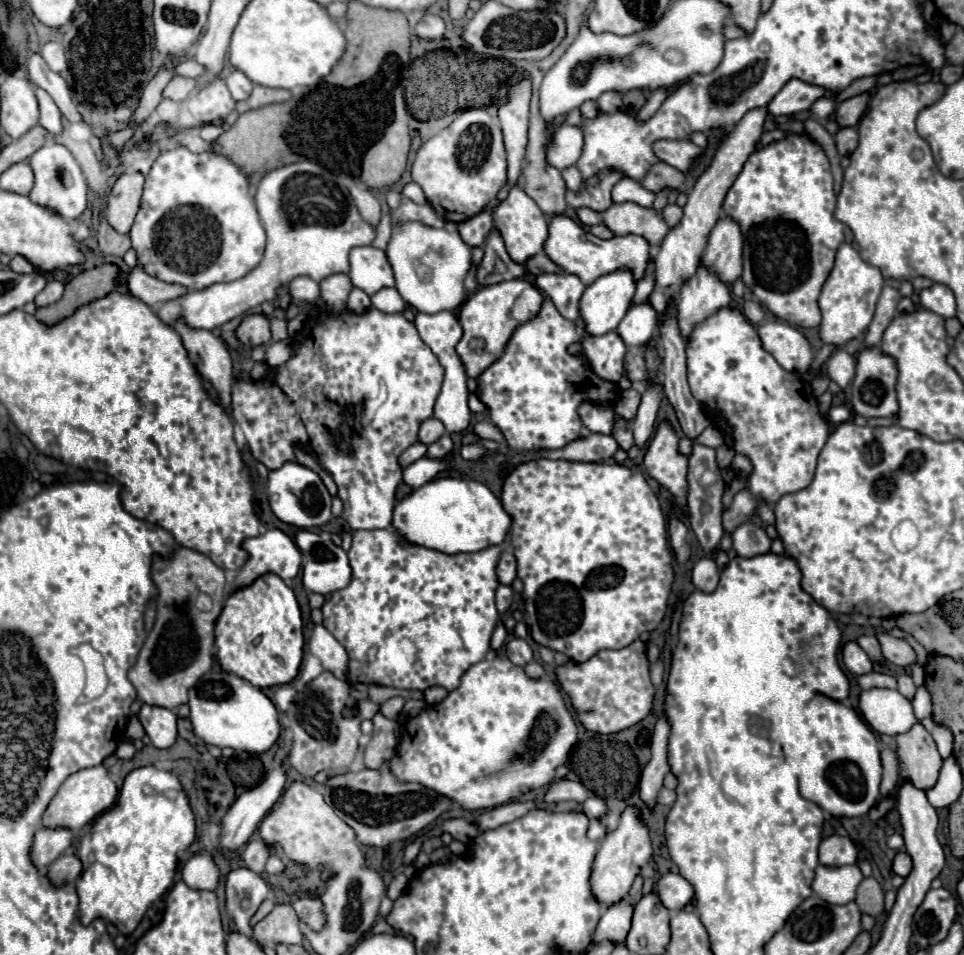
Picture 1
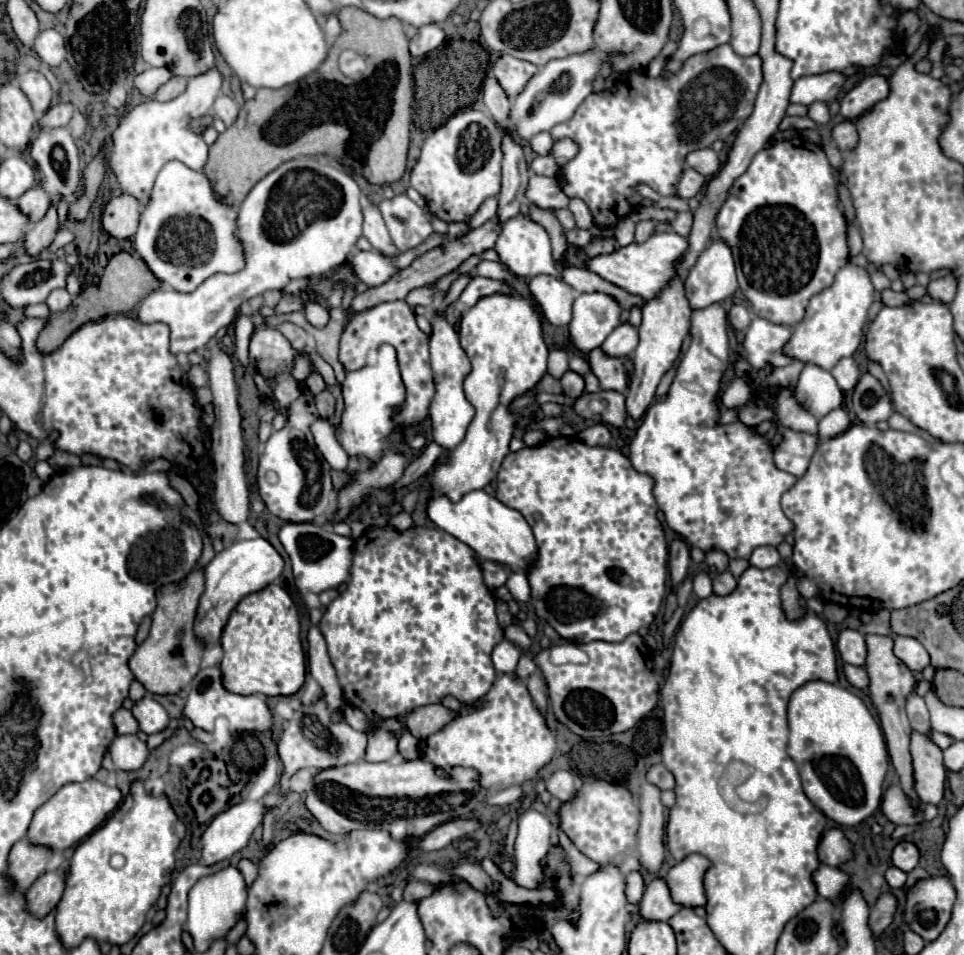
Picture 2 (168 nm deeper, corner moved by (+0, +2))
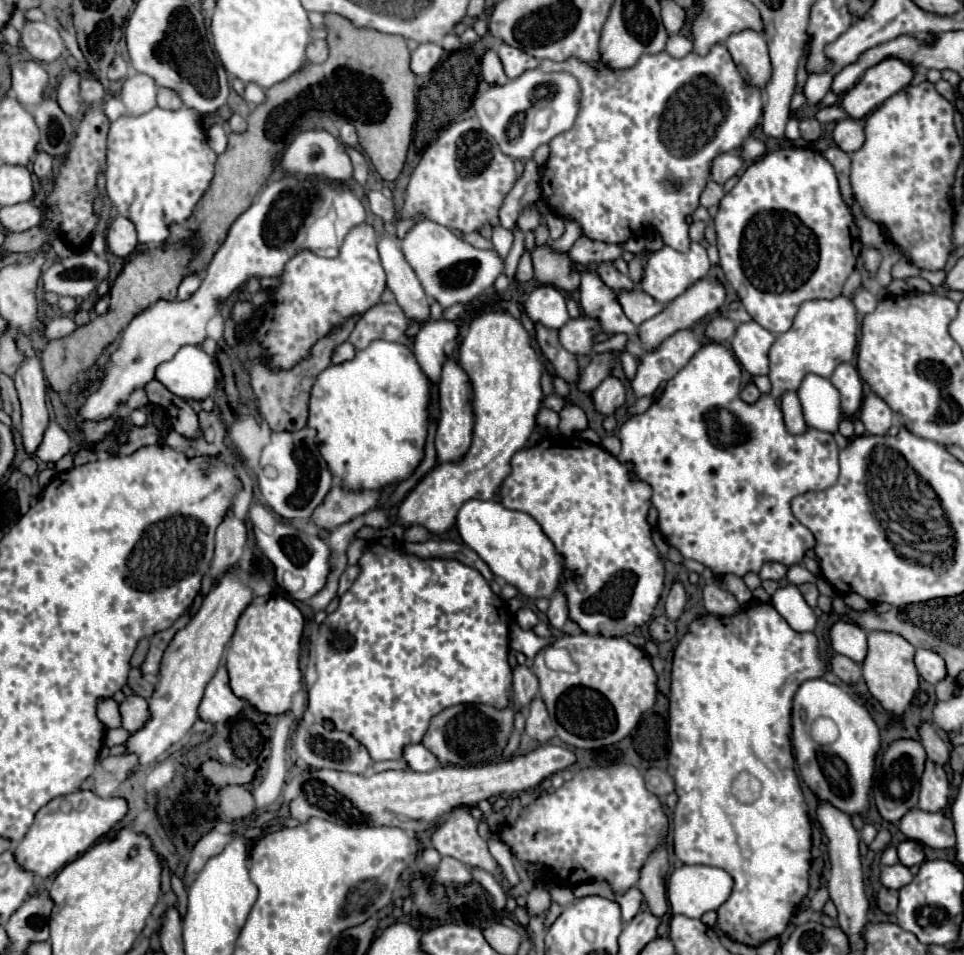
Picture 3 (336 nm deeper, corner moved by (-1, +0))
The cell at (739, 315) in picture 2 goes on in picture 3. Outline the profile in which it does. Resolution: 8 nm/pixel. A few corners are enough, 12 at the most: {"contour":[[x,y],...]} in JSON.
{"contour":[[715,317],[705,335],[729,345],[737,325],[727,317]]}

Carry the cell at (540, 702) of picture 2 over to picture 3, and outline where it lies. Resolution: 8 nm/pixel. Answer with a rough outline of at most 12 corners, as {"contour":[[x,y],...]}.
{"contour":[[541,697],[529,703],[525,733],[537,741],[555,737]]}

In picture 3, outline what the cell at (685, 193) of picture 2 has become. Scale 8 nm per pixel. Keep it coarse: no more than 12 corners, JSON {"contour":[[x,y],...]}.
{"contour":[[709,179],[701,191],[703,207],[717,205],[723,187]]}

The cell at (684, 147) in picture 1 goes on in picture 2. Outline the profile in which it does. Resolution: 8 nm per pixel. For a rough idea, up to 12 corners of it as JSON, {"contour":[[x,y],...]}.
{"contour":[[698,149],[686,157],[688,167],[712,179],[720,171],[714,149]]}

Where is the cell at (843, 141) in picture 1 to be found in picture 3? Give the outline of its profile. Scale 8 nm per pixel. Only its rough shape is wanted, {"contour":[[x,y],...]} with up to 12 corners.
{"contour":[[855,119],[839,121],[833,141],[845,153],[861,149],[863,127]]}

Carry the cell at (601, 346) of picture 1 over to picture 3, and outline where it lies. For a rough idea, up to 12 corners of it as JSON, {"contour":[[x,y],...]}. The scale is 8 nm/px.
{"contour":[[613,375],[593,391],[597,411],[625,405],[625,385]]}

